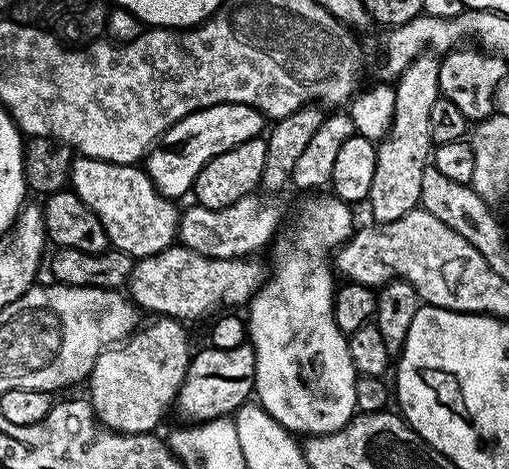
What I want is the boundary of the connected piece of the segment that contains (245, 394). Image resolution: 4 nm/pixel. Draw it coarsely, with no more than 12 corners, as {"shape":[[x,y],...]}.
{"shape":[[247,342],[190,357],[176,412],[220,420],[255,395]]}

